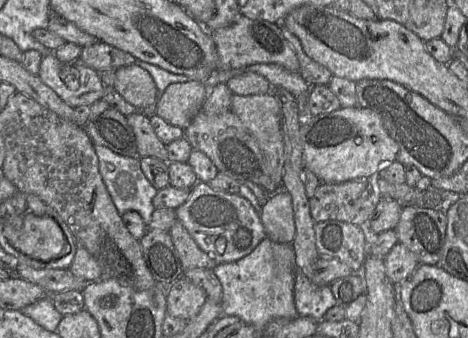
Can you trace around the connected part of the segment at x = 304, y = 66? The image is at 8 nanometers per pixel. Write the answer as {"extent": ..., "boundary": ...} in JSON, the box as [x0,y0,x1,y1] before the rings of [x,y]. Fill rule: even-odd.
{"extent":[279,23,334,86],"boundary":[[[282,23],[279,24],[283,36],[290,43],[299,61],[298,74],[310,85],[327,86],[334,76],[330,70],[312,60],[303,50],[300,40],[290,32]]]}

